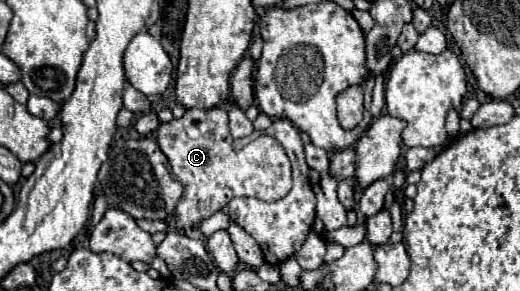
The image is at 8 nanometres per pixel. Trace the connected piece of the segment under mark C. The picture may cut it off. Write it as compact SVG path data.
M220 107L208 111L188 109L184 117L162 123L156 141L166 153L172 173L184 185L184 193L172 213L178 231L200 227L204 219L224 209L232 197L278 201L292 189L292 167L284 147L274 141L274 137L262 135L240 153L235 152L228 129L228 113Z

